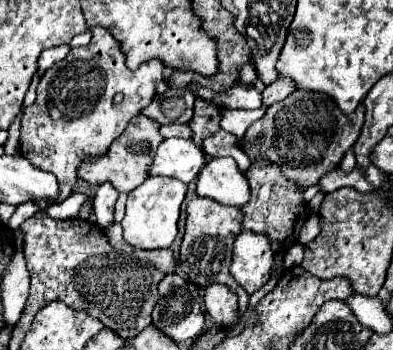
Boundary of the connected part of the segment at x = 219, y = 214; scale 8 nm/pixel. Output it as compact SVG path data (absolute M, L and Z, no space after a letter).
M196 197L186 207L186 233L180 247L180 269L186 273L186 277L198 285L208 287L212 283L224 283L238 295L238 307L240 315L248 307L250 295L232 279L230 275L230 261L232 261L232 247L238 233L242 233L242 211L238 207L226 207L206 197Z

